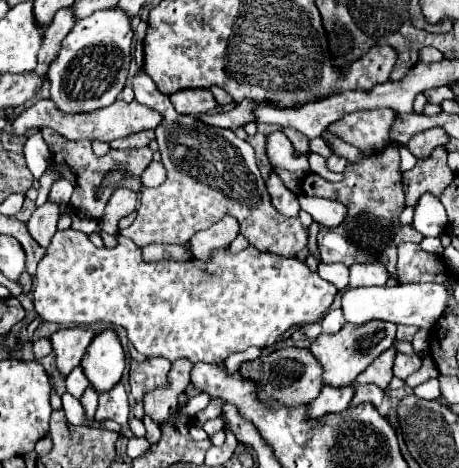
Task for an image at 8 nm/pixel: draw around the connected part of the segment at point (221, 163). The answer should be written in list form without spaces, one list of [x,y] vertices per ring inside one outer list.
[[[137,73],[133,79],[133,91],[135,99],[143,105],[153,107],[163,115],[163,121],[155,129],[157,143],[159,143],[159,153],[161,153],[161,163],[167,167],[167,179],[159,187],[145,187],[141,185],[141,205],[137,209],[137,219],[129,229],[123,229],[121,235],[129,237],[131,241],[165,241],[165,243],[179,243],[187,245],[189,239],[217,221],[221,221],[225,215],[231,215],[239,221],[241,225],[241,235],[247,237],[249,245],[257,247],[263,253],[275,253],[281,257],[297,257],[305,247],[309,239],[309,227],[303,227],[299,217],[283,217],[271,203],[269,193],[265,189],[263,177],[259,173],[259,165],[255,159],[253,147],[245,141],[239,139],[231,129],[221,129],[221,127],[211,127],[199,121],[197,117],[191,115],[181,115],[173,109],[173,103],[169,95],[161,93],[153,79],[145,73]]]

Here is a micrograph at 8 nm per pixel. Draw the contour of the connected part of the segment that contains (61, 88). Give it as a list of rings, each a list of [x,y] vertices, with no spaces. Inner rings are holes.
[[[121,7],[97,11],[85,19],[79,19],[71,33],[63,39],[61,51],[47,71],[51,97],[57,101],[59,109],[67,113],[87,113],[111,105],[127,83],[131,39],[131,17]]]

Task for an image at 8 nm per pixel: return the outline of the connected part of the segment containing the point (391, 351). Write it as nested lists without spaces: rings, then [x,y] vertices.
[[[389,347],[385,353],[381,353],[365,371],[361,371],[355,379],[355,383],[375,383],[385,389],[393,377],[393,361],[397,355],[397,347]]]

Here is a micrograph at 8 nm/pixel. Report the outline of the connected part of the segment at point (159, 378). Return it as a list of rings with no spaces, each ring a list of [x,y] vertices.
[[[151,357],[145,363],[131,363],[129,371],[129,385],[131,385],[131,397],[135,401],[143,401],[145,393],[169,385],[169,375],[171,363],[161,357]]]

